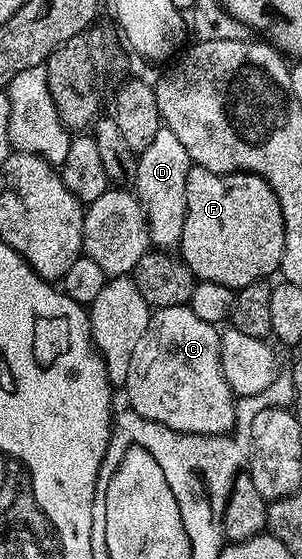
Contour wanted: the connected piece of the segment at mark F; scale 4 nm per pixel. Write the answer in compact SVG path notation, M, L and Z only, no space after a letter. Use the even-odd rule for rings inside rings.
M191 167L180 255L198 280L220 282L220 286L237 290L277 273L283 254L284 214L264 178L251 172L224 173Z

